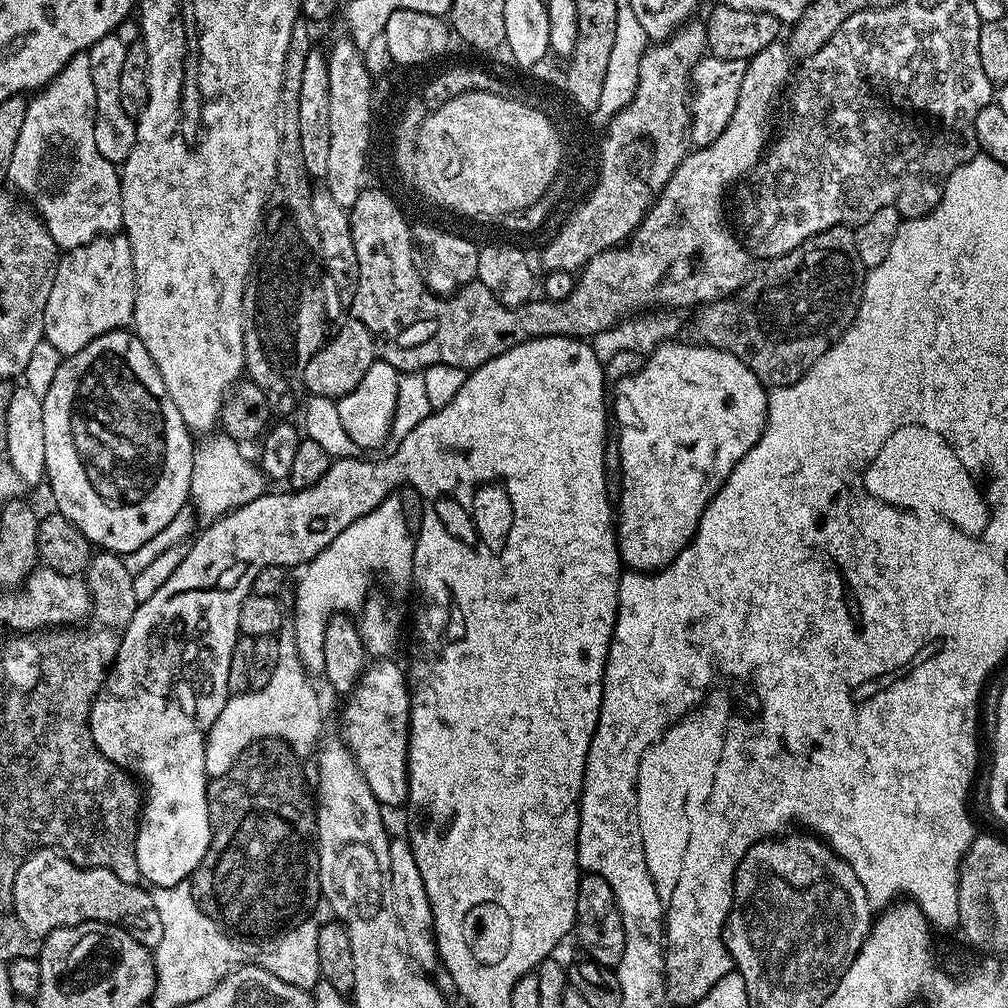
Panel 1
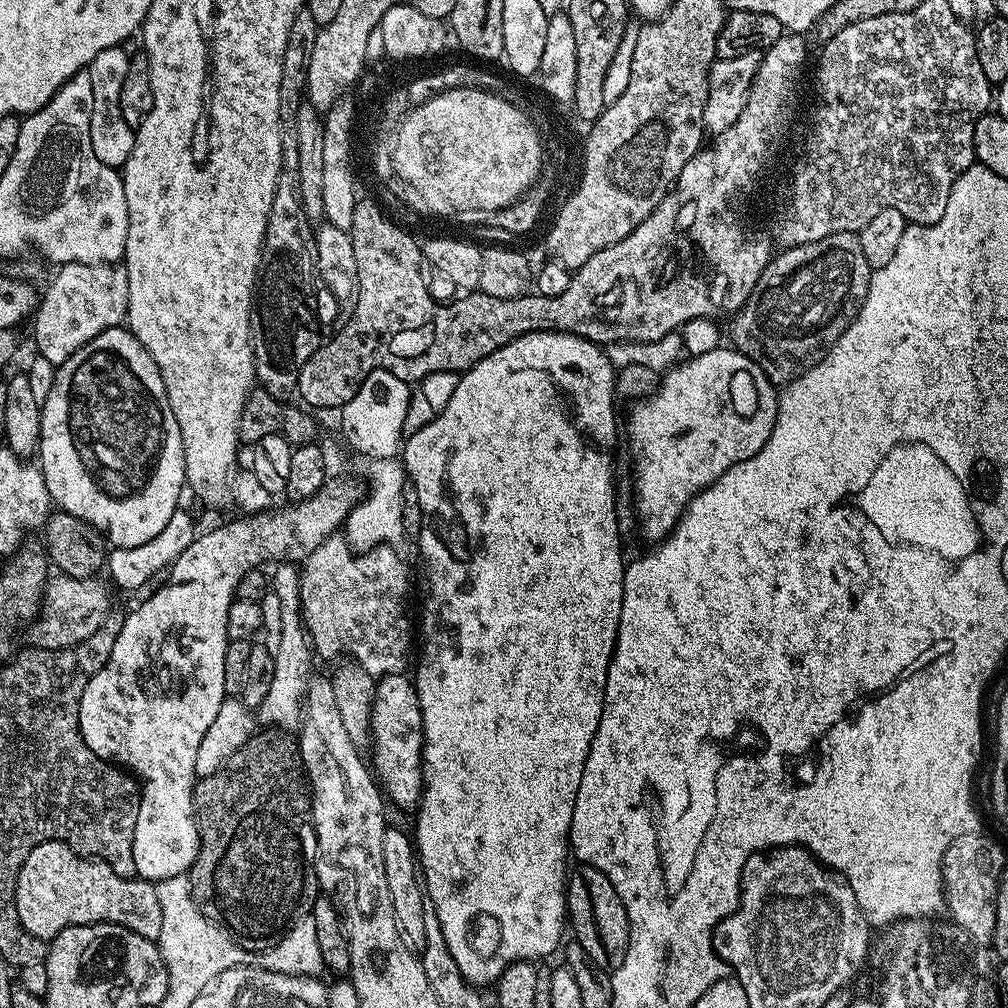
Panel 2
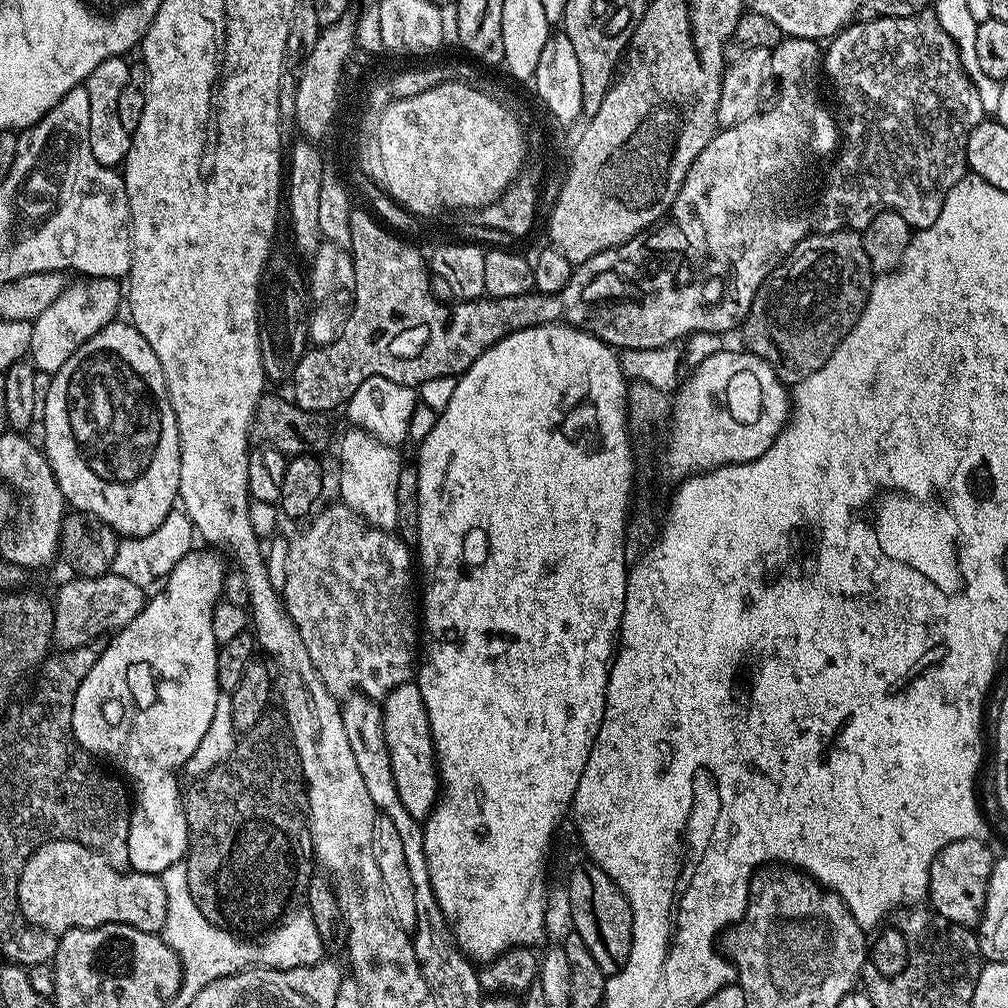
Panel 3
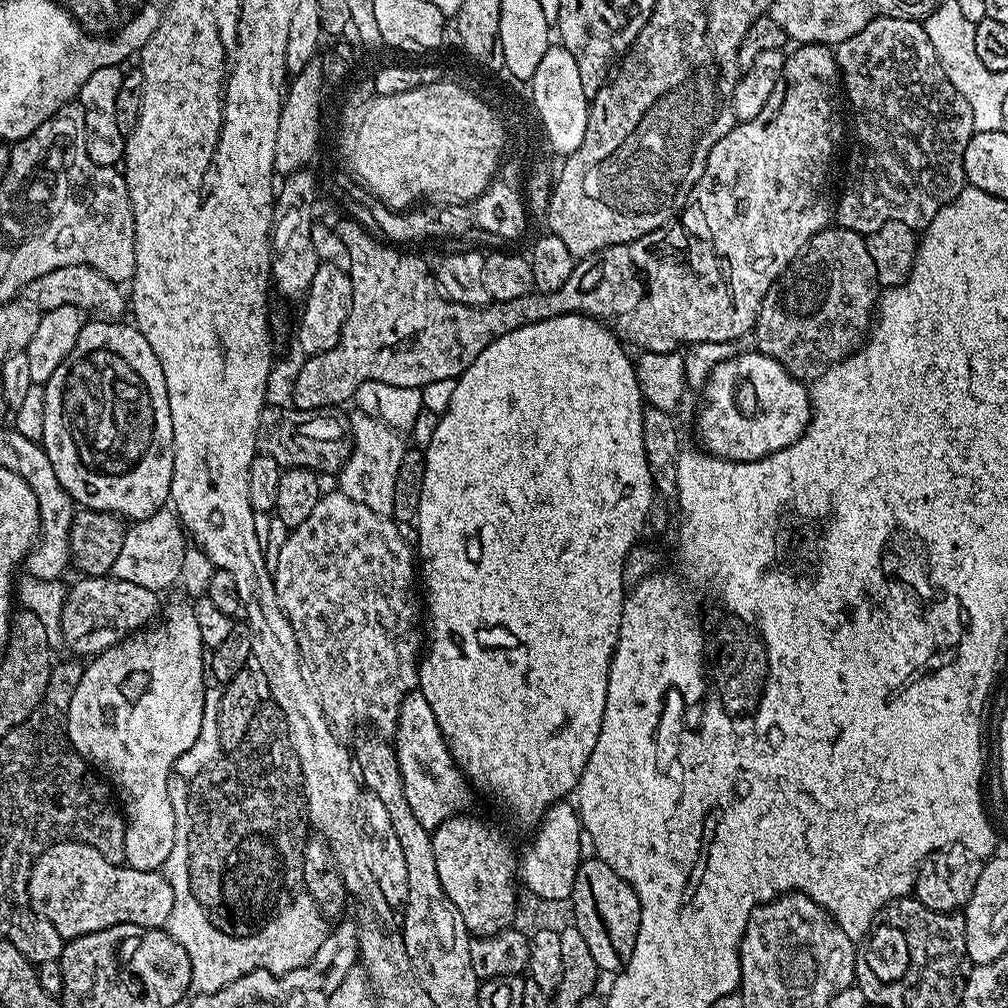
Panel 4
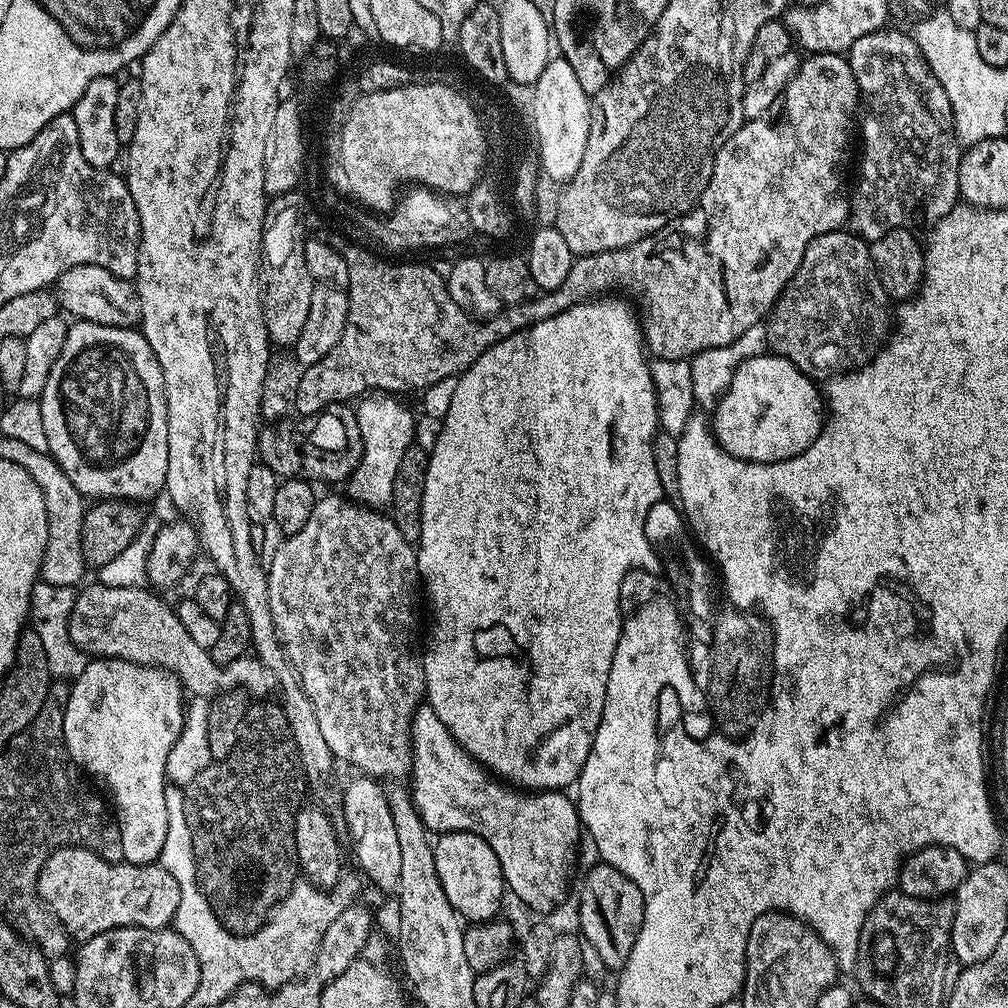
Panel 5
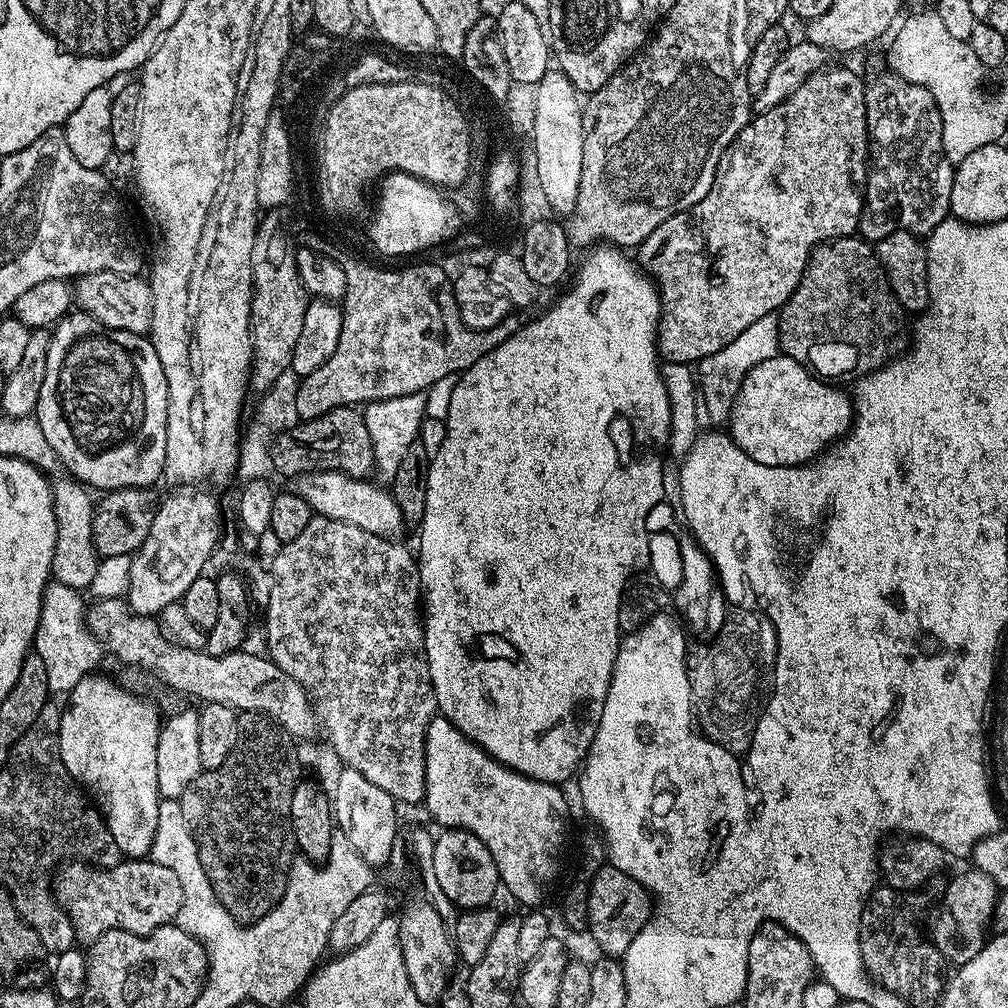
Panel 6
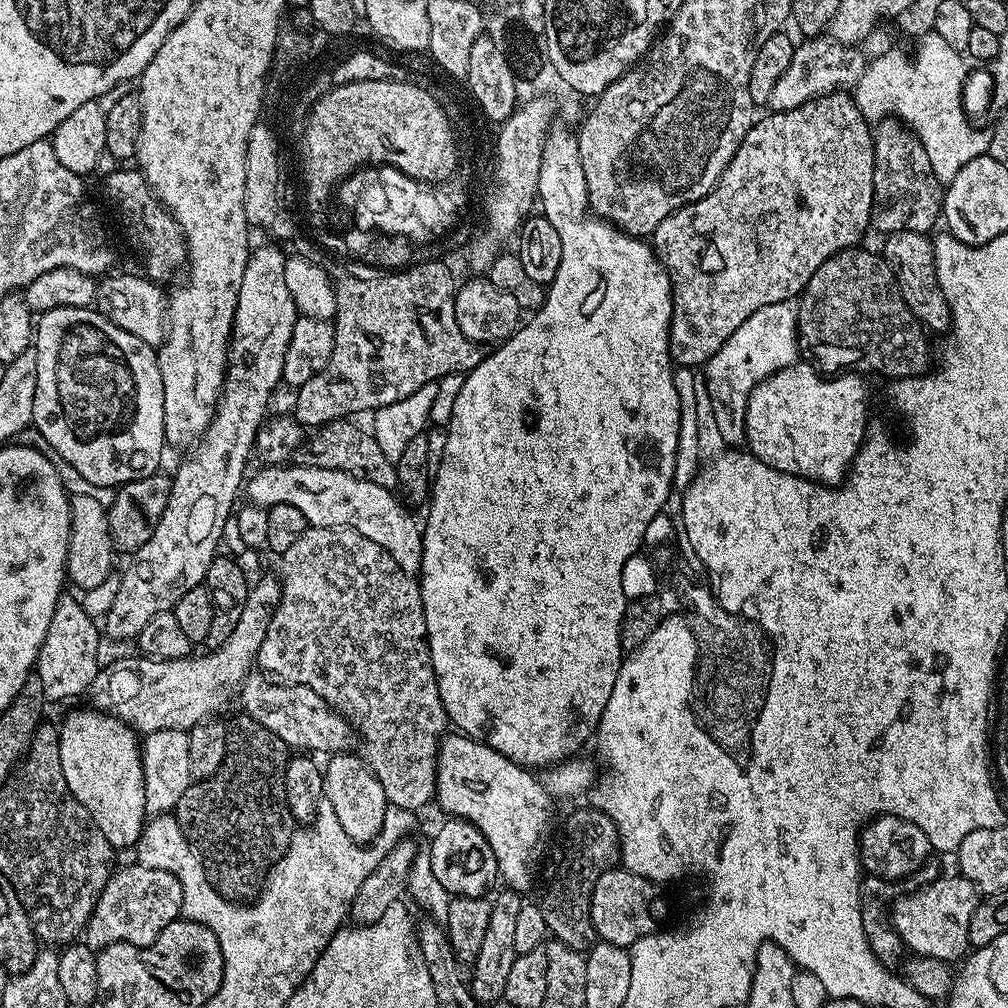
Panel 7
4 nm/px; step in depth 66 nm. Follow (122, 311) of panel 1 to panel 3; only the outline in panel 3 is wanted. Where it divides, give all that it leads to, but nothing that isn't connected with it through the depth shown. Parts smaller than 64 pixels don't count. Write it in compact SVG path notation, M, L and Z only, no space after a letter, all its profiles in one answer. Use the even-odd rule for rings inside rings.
M102 276L95 278L80 278L69 283L42 314L32 321L32 341L28 347L30 363L37 372L54 374L62 370L66 358L78 350L98 330L117 319L116 311L122 308L122 284L119 279L107 280Z

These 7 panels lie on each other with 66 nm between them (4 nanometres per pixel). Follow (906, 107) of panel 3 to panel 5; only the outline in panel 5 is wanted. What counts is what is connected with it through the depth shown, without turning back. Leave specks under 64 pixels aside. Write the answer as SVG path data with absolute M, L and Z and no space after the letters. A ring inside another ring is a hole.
M891 26L879 28L877 32L858 38L846 55L858 82L863 104L862 124L864 120L864 157L860 160L856 193L850 196L847 227L869 242L895 228L931 230L960 200L958 170L962 148L954 131L946 90L928 68L919 46L907 31L899 32Z

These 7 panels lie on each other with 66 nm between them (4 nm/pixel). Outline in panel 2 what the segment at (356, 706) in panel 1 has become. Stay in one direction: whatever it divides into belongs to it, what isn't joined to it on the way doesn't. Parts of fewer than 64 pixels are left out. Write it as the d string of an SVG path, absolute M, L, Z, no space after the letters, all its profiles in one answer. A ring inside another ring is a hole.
M404 674L382 676L375 685L370 729L374 743L370 752L376 755L374 772L383 795L391 803L393 800L402 811L412 814L420 807L424 793L424 715L418 702L415 683L406 677Z

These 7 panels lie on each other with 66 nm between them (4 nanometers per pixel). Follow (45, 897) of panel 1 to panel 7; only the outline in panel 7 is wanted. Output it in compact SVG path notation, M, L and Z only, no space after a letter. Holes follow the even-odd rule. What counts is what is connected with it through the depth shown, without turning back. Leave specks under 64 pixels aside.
M129 863L129 868L113 871L106 886L95 897L92 916L82 933L89 948L99 950L107 944L126 942L139 948L150 946L170 926L181 919L182 886L174 874L150 866Z

